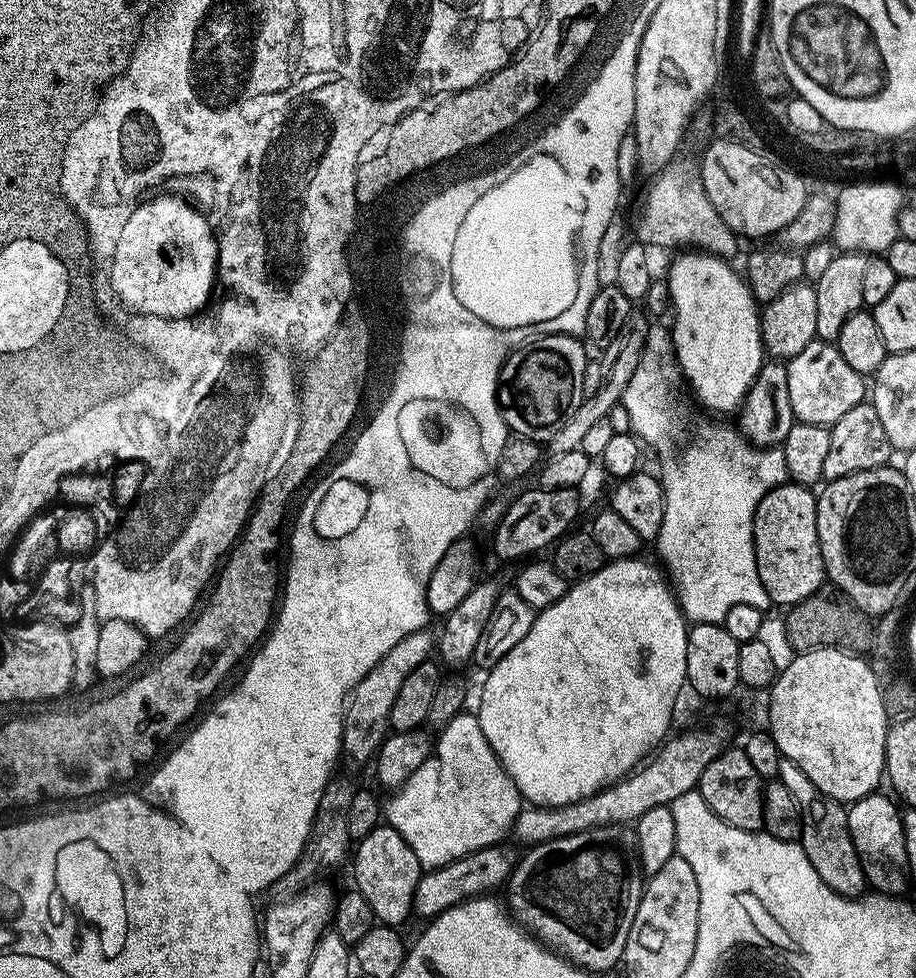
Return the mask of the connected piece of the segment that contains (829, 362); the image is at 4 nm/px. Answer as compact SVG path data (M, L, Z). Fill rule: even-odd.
M814 342L805 352L798 354L792 364L787 365L786 394L790 394L790 410L796 423L831 429L842 418L842 414L865 403L866 380L846 366L846 358L842 358L837 349Z

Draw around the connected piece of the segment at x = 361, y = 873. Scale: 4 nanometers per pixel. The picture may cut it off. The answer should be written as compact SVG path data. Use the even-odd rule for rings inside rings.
M382 822L377 828L370 830L370 834L359 837L357 844L360 845L352 860L351 887L362 898L366 898L379 927L403 929L412 910L418 906L422 883L422 874L410 850L406 850L406 842L402 842L402 838L398 838L398 834L394 834L394 830Z

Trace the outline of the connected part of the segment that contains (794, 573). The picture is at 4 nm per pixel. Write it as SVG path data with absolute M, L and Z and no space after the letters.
M787 482L767 488L752 505L752 513L748 517L748 537L750 538L752 561L754 572L758 574L758 586L762 586L762 594L769 605L772 603L791 606L802 598L821 591L825 583L824 567L815 538L815 510L813 497L809 493L792 487Z

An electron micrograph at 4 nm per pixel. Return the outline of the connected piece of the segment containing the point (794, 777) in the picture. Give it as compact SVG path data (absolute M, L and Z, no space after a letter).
M784 763L778 782L786 790L786 794L794 798L798 806L800 815L798 843L802 854L806 854L806 862L814 866L814 874L818 874L822 884L844 903L856 904L863 901L869 895L870 889L866 882L866 874L862 874L862 866L858 863L858 854L854 854L854 846L850 846L847 811L841 805L819 796L806 778L790 764Z

